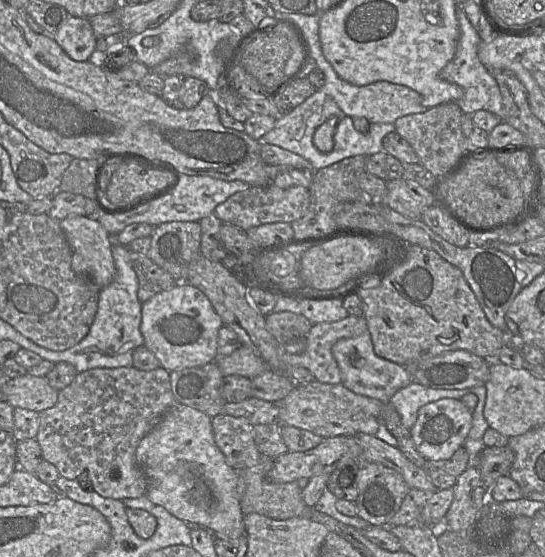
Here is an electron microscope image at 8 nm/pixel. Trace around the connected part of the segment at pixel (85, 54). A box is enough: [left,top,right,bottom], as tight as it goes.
[52,16,97,61]

